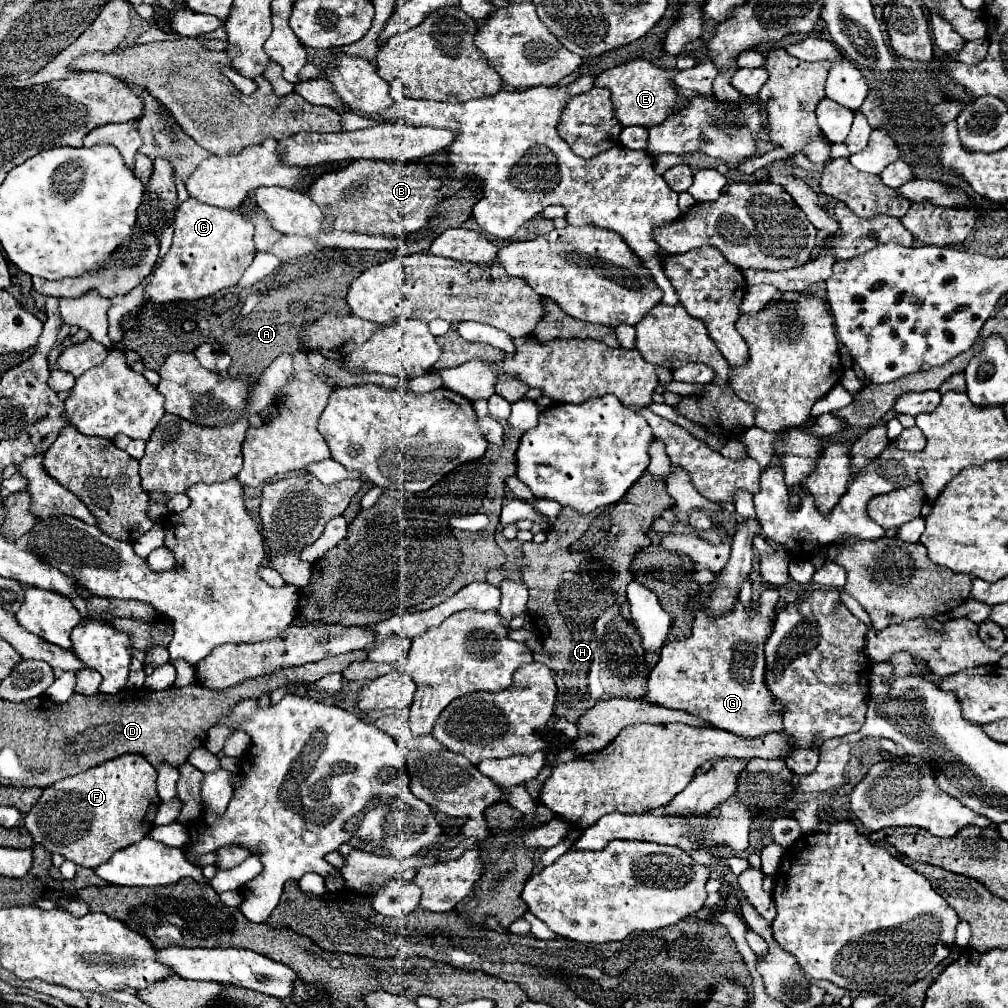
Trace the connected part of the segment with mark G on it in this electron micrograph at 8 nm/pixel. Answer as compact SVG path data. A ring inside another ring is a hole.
M768 588L760 594L756 608L752 608L750 614L744 612L740 602L734 604L734 610L730 612L730 616L722 616L722 618L710 618L704 612L696 612L694 626L692 626L694 632L690 634L690 638L680 642L668 642L660 650L660 660L648 676L648 692L644 694L644 700L654 706L684 710L688 714L700 716L702 720L710 722L716 728L722 728L726 732L746 736L746 738L764 736L768 732L780 732L782 720L778 712L782 708L778 708L780 704L772 698L772 694L764 684L764 668L766 668L764 644L772 630L772 610L776 602L778 602L778 590Z

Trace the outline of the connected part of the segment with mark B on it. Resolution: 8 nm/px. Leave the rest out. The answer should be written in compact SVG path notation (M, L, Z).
M356 160L346 168L320 176L308 190L308 196L322 208L324 216L334 216L336 230L360 234L392 234L408 236L426 226L438 204L438 188L442 180L434 178L426 164Z

